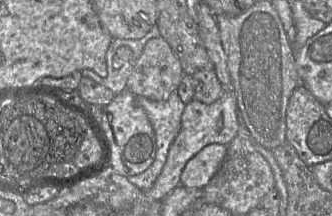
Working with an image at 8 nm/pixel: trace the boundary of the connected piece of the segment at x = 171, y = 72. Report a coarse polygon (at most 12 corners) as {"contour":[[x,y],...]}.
{"contour":[[150,39],[126,89],[167,100],[184,76],[166,40]]}

